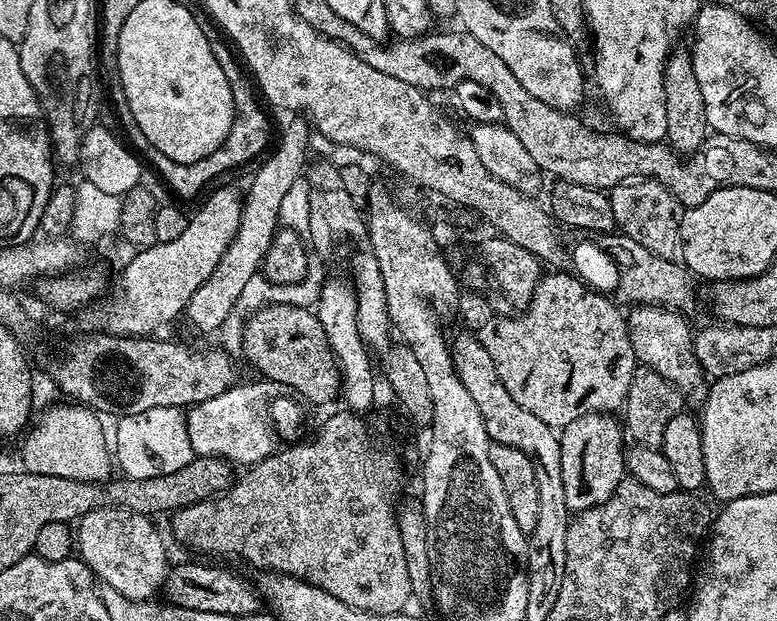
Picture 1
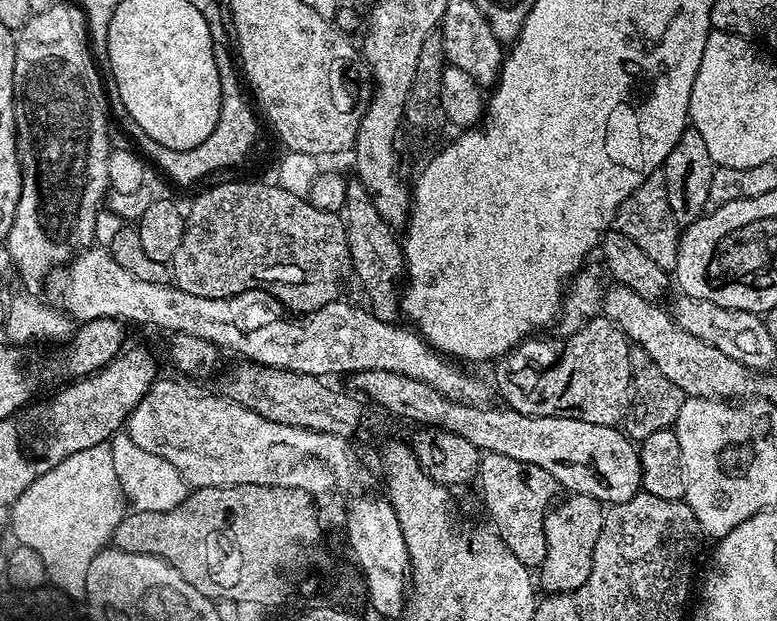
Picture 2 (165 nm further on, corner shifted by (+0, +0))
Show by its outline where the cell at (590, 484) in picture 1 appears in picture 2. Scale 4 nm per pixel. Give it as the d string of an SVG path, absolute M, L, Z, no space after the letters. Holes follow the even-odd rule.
M568 494L565 497L565 500L560 505L557 503L544 518L548 556L542 565L545 588L543 591L548 594L570 592L573 588L582 586L586 578L590 578L594 548L604 525L606 508L601 501L593 496L577 494Z

